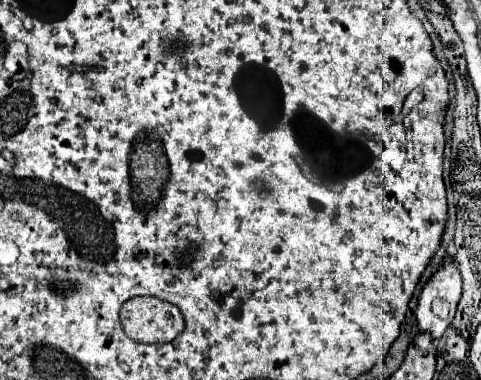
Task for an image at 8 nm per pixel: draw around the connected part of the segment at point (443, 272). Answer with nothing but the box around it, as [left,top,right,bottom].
[417,256,461,342]

